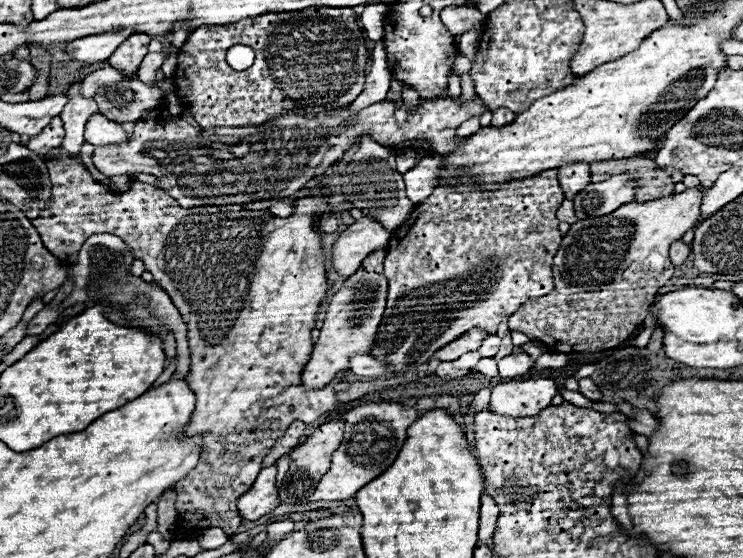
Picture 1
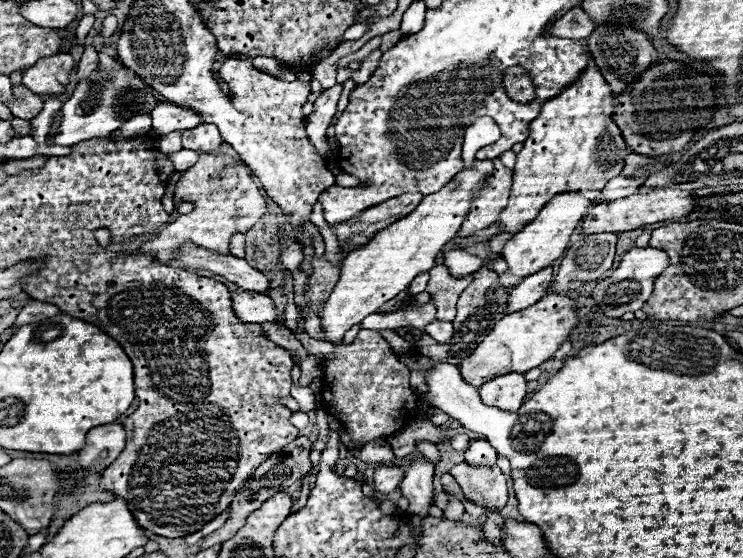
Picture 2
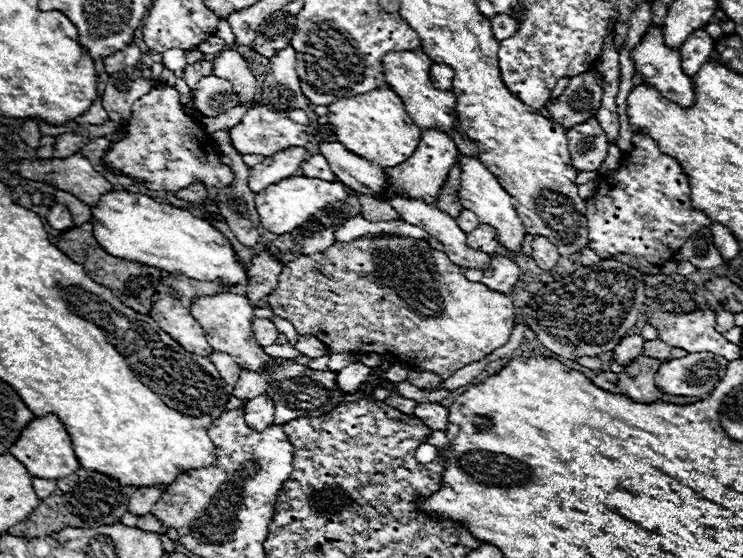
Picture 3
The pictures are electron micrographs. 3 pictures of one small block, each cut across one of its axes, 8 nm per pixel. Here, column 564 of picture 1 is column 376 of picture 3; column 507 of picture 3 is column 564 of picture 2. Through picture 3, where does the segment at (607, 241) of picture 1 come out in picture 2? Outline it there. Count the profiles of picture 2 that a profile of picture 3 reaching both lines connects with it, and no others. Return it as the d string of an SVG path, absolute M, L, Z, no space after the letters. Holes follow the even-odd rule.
M546 294L540 302L524 310L506 314L500 322L496 322L496 326L486 334L478 348L462 360L462 378L472 386L482 386L488 380L498 378L500 374L528 372L550 360L560 344L570 338L578 322L576 300L562 294Z

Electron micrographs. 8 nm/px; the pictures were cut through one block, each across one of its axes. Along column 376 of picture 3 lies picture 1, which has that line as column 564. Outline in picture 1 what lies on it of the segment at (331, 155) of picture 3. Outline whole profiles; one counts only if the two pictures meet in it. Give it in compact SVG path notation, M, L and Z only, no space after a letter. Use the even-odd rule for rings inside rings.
M586 162L566 164L566 166L558 168L558 178L560 178L560 186L564 190L564 196L568 200L572 200L580 190L584 190L584 186L590 184L588 164Z

